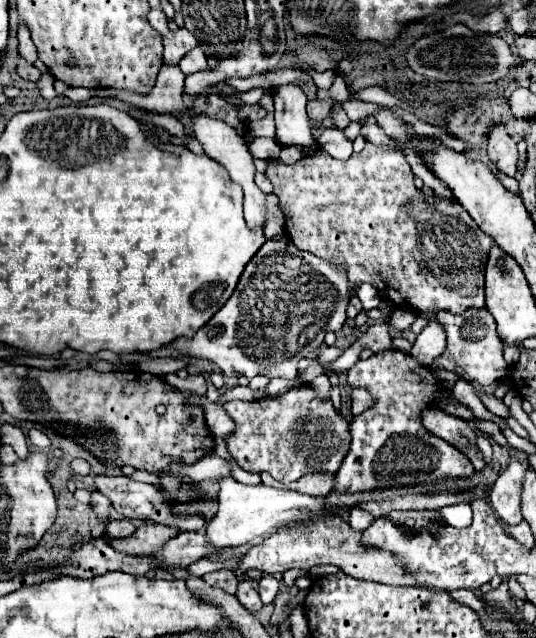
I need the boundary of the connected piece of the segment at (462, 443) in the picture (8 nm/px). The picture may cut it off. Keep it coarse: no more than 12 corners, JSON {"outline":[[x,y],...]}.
{"outline":[[440,408],[422,418],[426,430],[464,452],[476,470],[486,466],[468,420]]}

